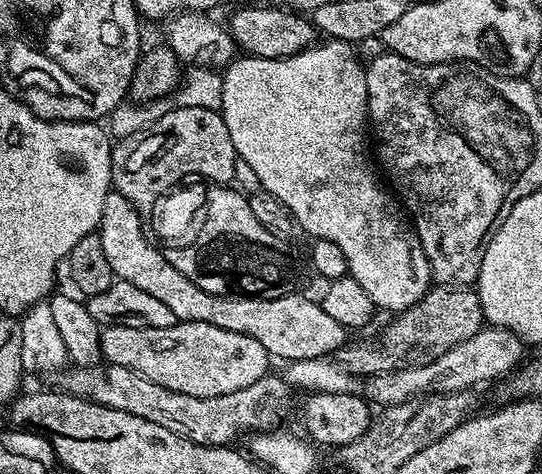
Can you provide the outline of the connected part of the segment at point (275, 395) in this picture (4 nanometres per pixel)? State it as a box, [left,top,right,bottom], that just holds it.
[60,364,288,448]

